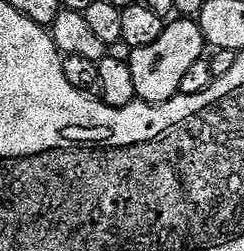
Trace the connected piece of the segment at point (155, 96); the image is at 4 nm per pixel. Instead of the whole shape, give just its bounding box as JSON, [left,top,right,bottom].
[127,17,207,102]

